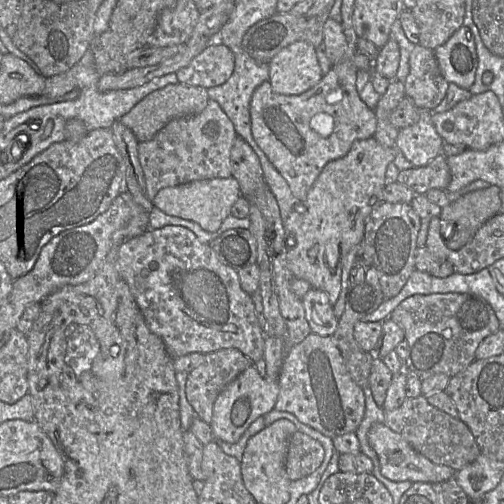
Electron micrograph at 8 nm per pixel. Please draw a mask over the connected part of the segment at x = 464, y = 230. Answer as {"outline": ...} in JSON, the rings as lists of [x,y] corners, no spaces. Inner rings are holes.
{"outline":[[[496,185],[460,196],[441,208],[440,233],[451,250],[469,243],[481,226],[499,213],[501,190]]]}

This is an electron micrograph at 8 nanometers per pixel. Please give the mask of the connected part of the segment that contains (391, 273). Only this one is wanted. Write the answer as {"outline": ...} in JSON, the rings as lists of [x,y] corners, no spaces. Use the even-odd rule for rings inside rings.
{"outline":[[[384,201],[367,218],[364,236],[357,248],[358,261],[374,268],[385,300],[395,297],[415,269],[417,236],[421,218],[411,204]]]}

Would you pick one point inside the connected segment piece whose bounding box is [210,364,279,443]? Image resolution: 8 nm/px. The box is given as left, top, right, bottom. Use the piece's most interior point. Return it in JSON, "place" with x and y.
{"place":[249,396]}

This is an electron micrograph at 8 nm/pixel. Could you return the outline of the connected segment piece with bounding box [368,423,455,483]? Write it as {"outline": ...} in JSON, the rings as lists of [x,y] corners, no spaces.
{"outline":[[[375,423],[371,426],[368,432],[368,442],[378,455],[381,474],[391,481],[440,483],[454,478],[455,471],[451,467],[431,462],[385,423]]]}

